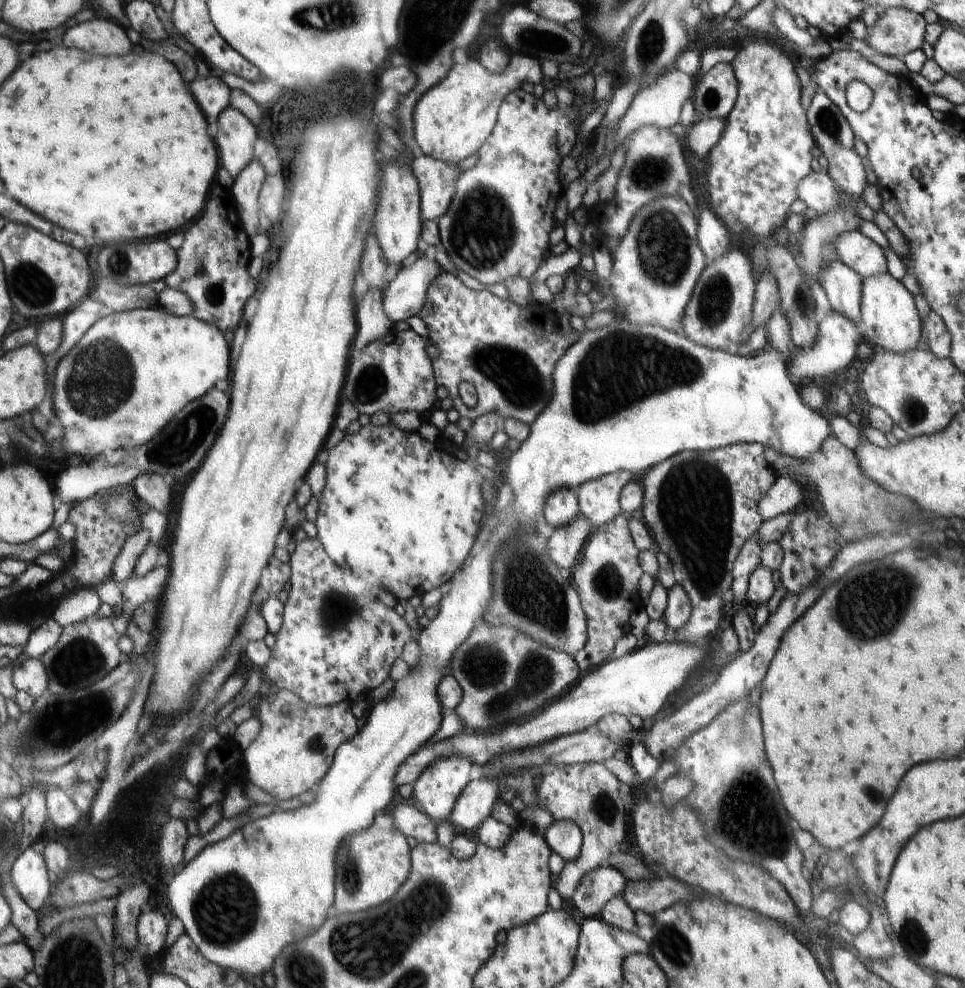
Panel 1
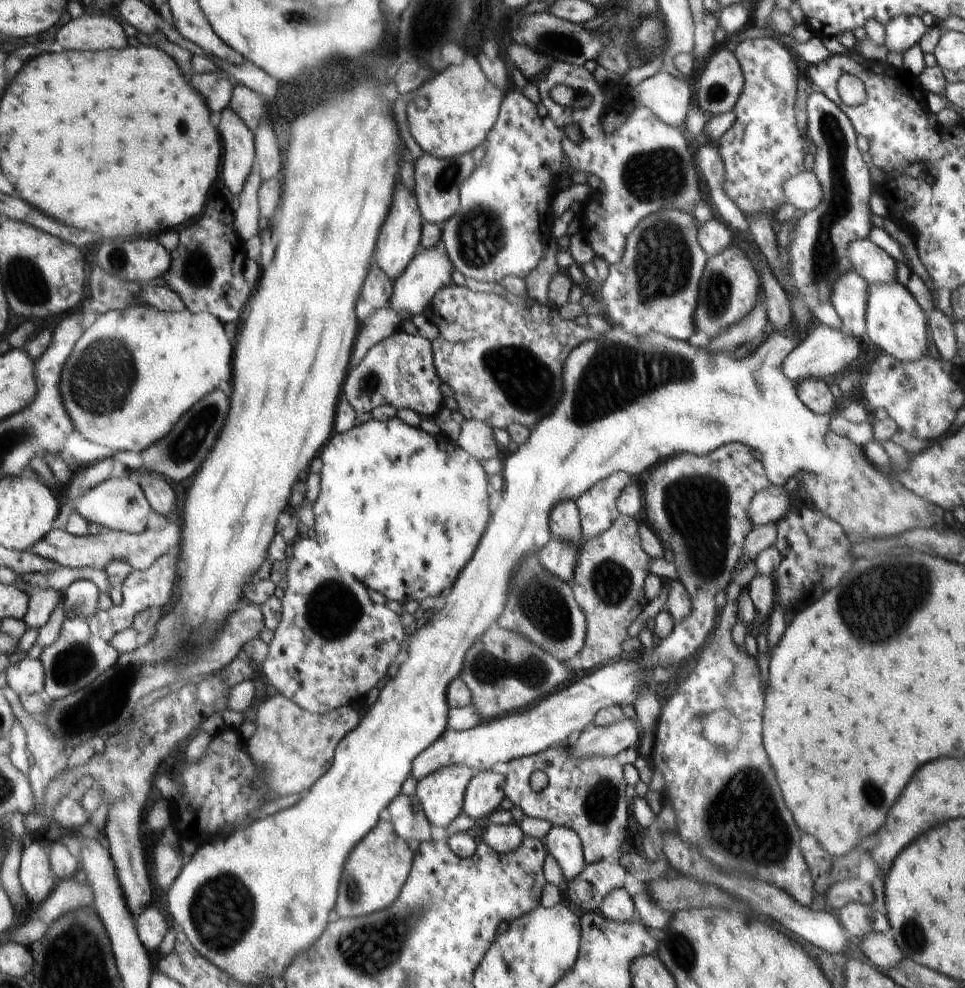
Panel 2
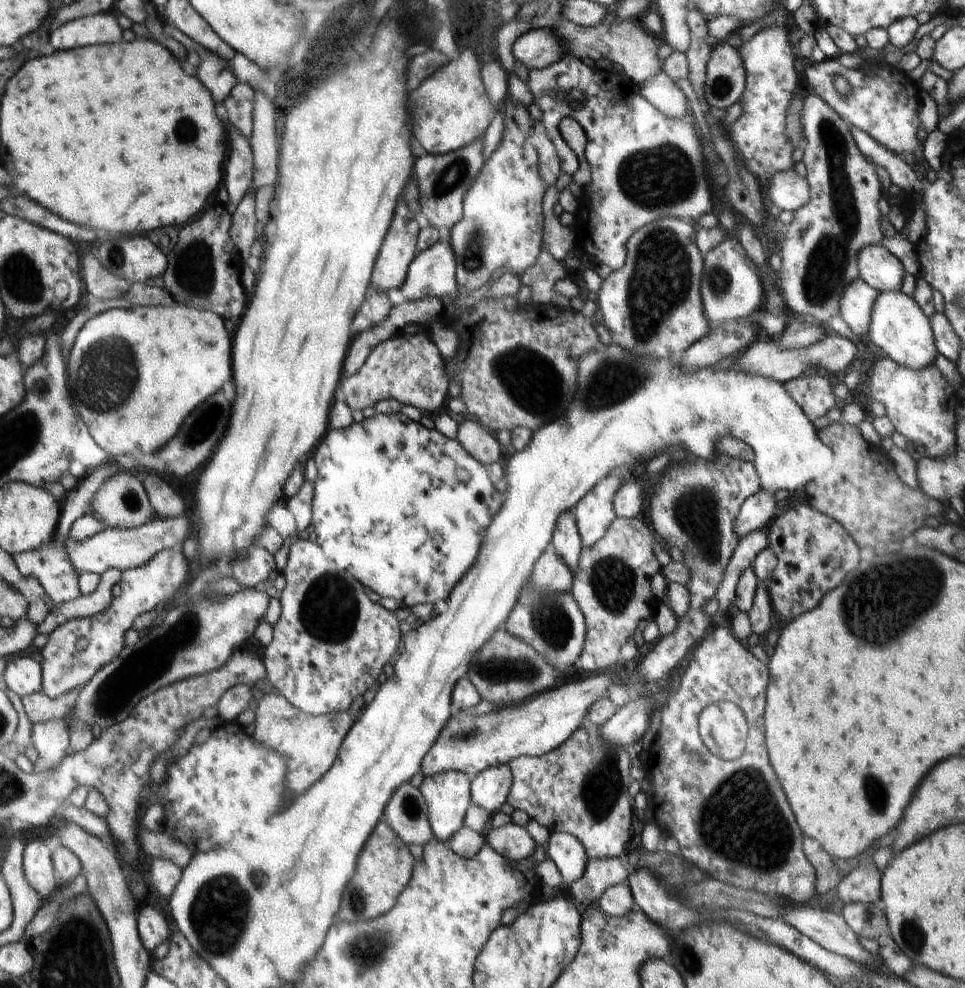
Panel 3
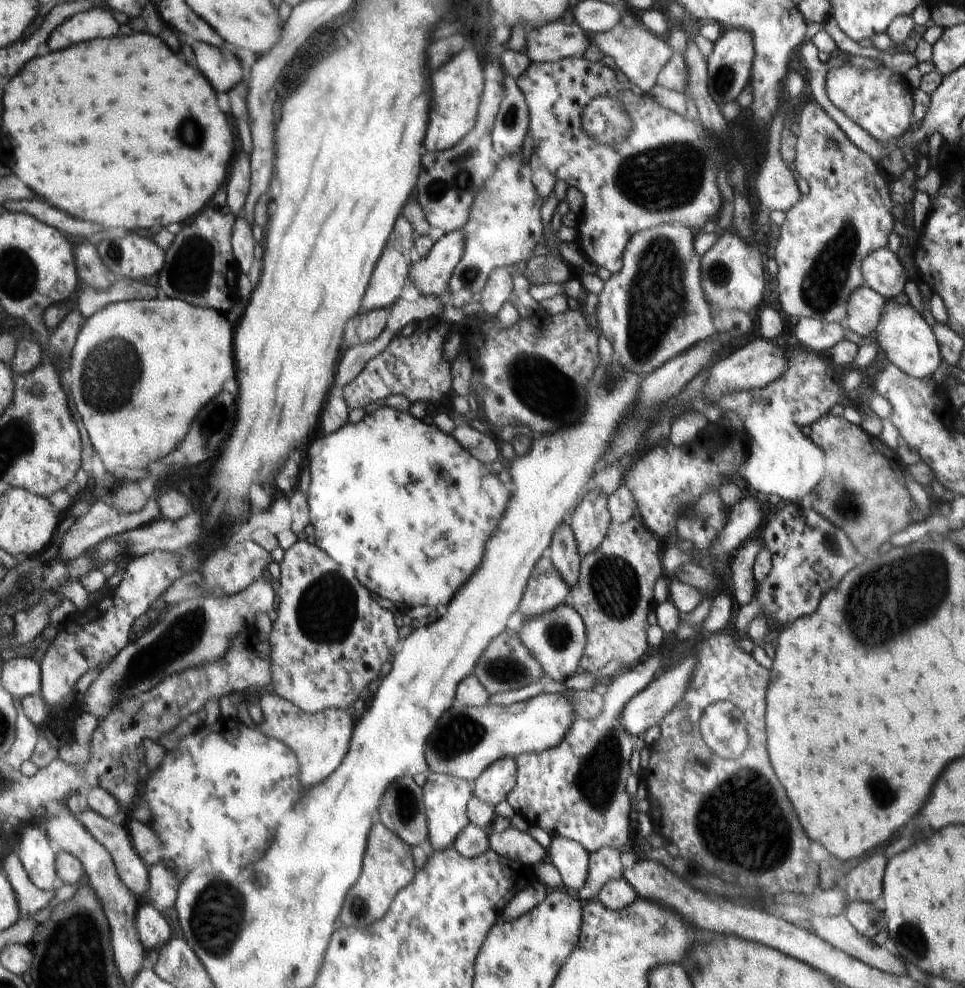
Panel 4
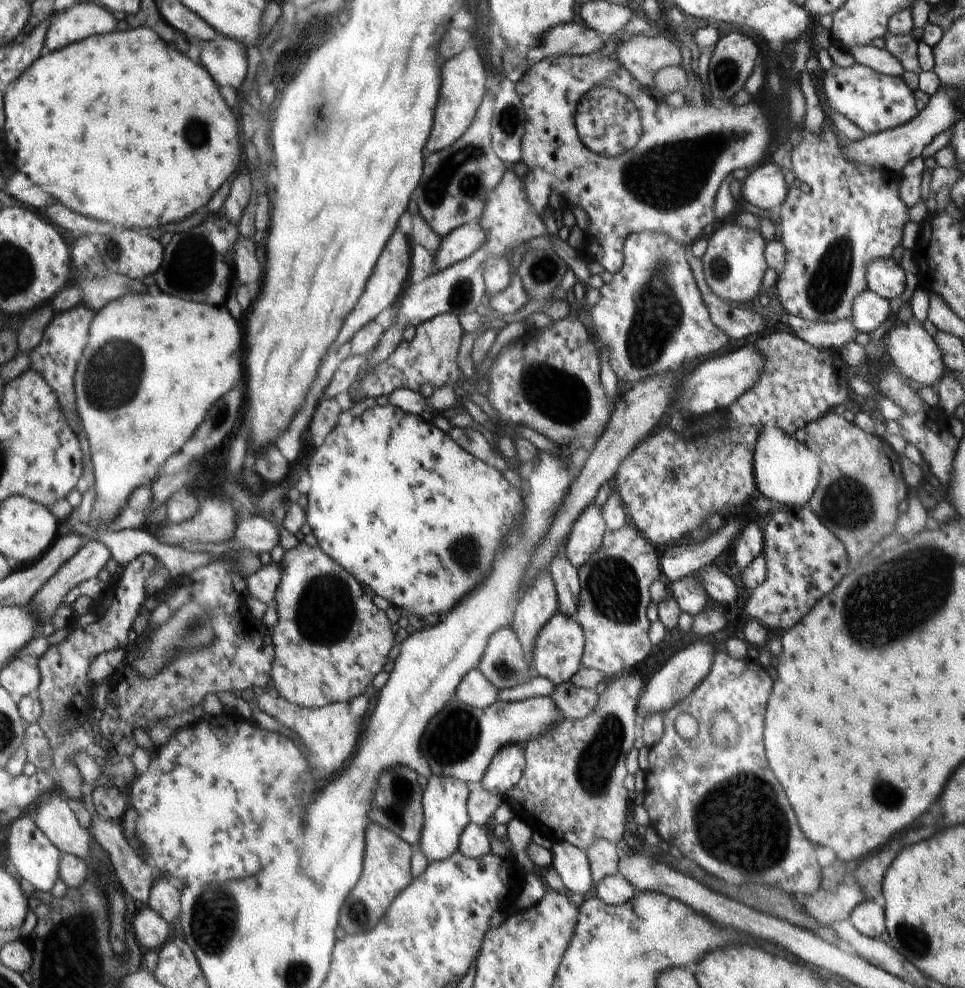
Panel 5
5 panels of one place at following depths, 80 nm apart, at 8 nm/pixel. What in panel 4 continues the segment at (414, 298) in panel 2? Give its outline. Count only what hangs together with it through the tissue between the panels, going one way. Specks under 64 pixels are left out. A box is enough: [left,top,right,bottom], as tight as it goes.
[410,228,465,298]

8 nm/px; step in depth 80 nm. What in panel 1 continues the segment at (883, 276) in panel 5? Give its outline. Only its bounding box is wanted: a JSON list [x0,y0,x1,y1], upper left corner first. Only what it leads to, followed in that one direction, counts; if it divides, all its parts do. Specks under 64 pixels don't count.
[835,231,888,278]

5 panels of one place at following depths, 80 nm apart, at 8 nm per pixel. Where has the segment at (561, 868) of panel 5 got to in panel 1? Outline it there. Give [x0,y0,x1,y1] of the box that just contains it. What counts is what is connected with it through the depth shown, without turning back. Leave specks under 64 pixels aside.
[545,820,583,862]

